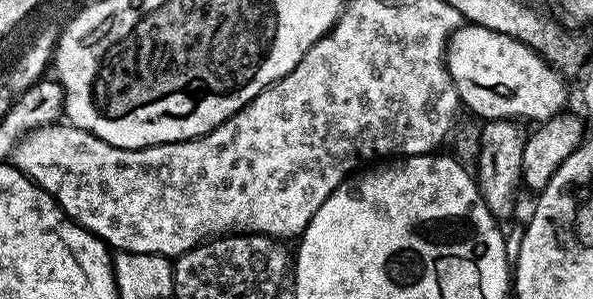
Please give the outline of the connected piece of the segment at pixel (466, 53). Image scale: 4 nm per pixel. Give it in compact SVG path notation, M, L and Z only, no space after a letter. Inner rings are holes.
M463 24L446 43L446 66L450 70L454 87L458 90L461 105L465 109L467 106L472 113L479 114L482 120L531 118L532 123L539 124L567 109L567 79L533 48L513 39L512 36L501 35L500 32L473 24Z

